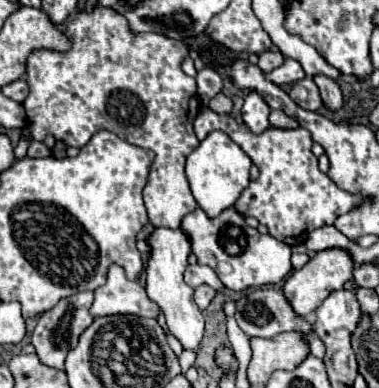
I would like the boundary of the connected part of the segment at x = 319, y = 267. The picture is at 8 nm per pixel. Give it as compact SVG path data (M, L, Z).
M346 249L318 251L314 257L310 257L310 261L302 269L288 275L288 279L284 283L284 295L290 301L290 305L294 307L294 311L298 315L306 317L312 311L316 311L316 307L330 295L330 291L342 289L344 283L352 279L352 271L354 271L354 261Z

